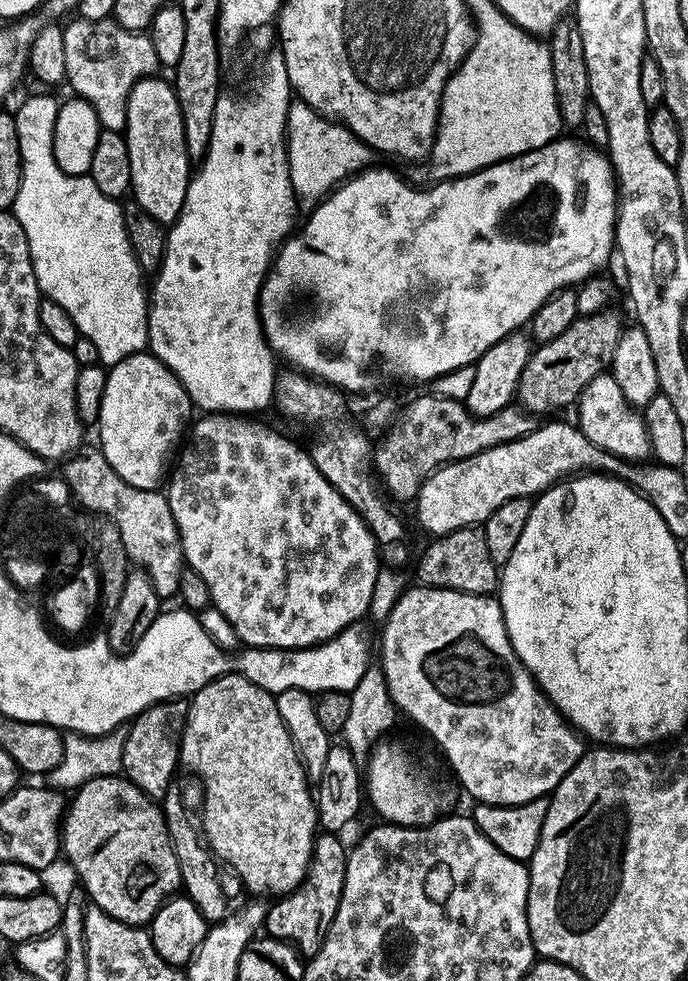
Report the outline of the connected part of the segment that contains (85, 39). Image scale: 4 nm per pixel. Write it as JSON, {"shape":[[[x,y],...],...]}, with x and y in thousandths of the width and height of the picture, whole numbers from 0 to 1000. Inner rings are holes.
{"shape":[[[163,18],[109,19],[100,19],[92,25],[97,89],[105,89],[110,93],[106,95],[115,101],[131,104],[131,108],[137,108],[137,116],[142,116],[147,131],[179,135],[189,92],[201,83],[228,76],[234,68],[230,55],[224,55],[221,38],[209,33],[183,31]]]}

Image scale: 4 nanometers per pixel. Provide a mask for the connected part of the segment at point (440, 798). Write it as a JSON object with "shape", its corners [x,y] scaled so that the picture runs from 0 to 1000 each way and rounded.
{"shape":[[[578,755],[558,757],[548,757],[541,764],[532,780],[533,819],[541,819],[554,837],[581,840],[587,844],[621,844],[647,831],[644,805],[634,799],[622,803],[615,785],[599,776],[597,769]]]}

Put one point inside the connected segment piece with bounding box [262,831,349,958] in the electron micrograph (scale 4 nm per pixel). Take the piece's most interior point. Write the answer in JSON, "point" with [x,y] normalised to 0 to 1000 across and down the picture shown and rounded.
{"point":[439,936]}

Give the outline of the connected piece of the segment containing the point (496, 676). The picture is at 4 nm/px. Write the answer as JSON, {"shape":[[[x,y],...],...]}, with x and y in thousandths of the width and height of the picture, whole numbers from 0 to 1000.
{"shape":[[[589,598],[578,614],[573,614],[573,622],[567,622],[564,629],[555,633],[558,645],[549,648],[549,677],[558,682],[561,699],[567,703],[570,717],[586,729],[589,726],[645,766],[658,789],[669,794],[670,801],[688,811],[688,817],[701,820],[763,820],[783,811],[797,811],[811,801],[811,797],[817,797],[821,789],[849,772],[852,758],[844,747],[820,733],[820,729],[804,720],[797,708],[785,702],[785,698],[765,683],[753,667],[747,667],[747,659],[738,649],[725,611],[715,608],[690,608],[682,603],[661,603],[653,599],[603,598]]]}

